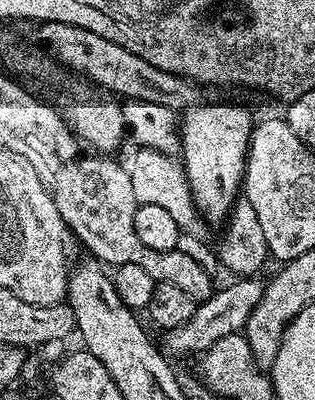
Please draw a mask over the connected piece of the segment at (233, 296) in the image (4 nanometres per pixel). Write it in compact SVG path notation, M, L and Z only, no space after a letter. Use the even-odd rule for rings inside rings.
M241 277L241 279L221 290L219 288L212 292L212 295L202 300L195 308L192 317L185 321L185 324L175 326L173 329L164 332L164 348L168 354L183 355L193 353L200 355L211 348L222 337L240 334L247 324L248 317L256 308L257 302L261 299L264 282L257 277Z

